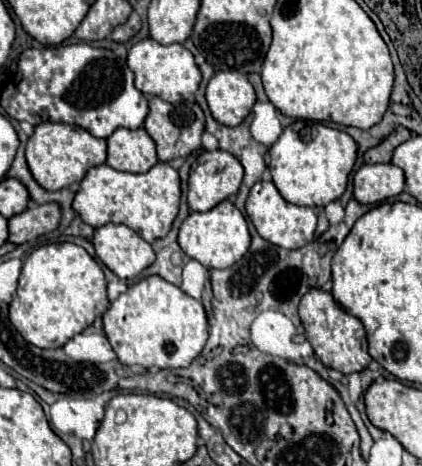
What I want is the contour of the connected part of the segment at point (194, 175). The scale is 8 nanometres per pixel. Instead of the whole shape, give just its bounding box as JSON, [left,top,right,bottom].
[189,151,243,211]

